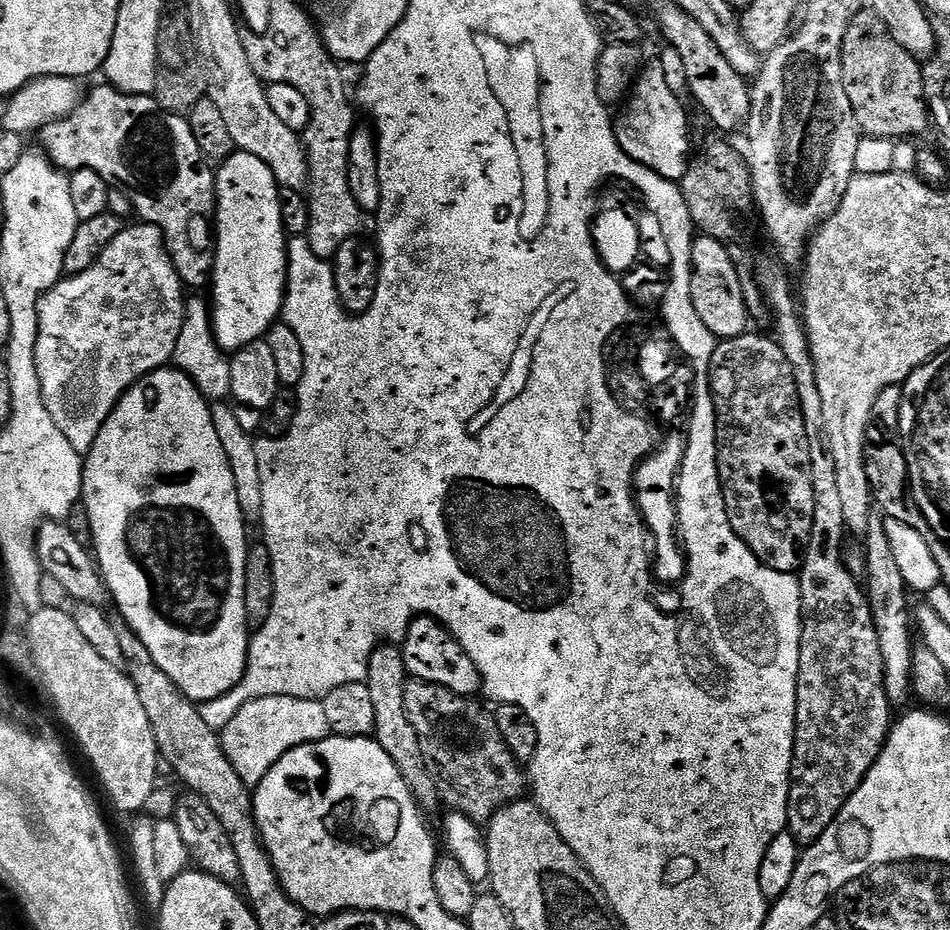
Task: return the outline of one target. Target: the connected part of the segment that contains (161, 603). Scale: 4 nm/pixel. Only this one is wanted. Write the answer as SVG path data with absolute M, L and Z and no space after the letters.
M165 366L156 372L152 372L149 376L143 376L135 386L129 388L125 392L124 397L116 403L116 409L110 414L110 418L106 418L106 422L102 426L102 430L98 430L98 438L94 442L94 446L83 457L84 461L84 490L82 493L82 508L88 511L88 524L92 527L92 540L96 543L94 547L94 559L98 565L98 571L108 584L108 590L111 599L116 600L116 604L120 607L120 612L124 615L123 623L132 629L132 632L142 642L142 646L146 646L146 650L150 650L150 658L154 658L154 662L158 666L158 670L162 670L162 674L166 674L166 678L180 689L181 695L185 699L195 702L197 705L206 703L207 700L214 700L219 696L226 696L230 689L237 684L242 677L248 665L248 645L250 643L250 625L246 618L246 554L250 547L250 539L248 540L249 529L246 527L246 521L242 510L238 506L238 490L234 486L234 474L230 470L230 462L226 458L226 450L222 450L222 442L218 442L218 430L214 430L214 422L212 421L212 410L209 401L205 400L203 394L196 389L192 379L186 373L177 370L172 366Z

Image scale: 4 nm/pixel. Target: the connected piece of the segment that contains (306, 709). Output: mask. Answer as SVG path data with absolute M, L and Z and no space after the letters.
M289 696L258 698L238 714L222 729L224 753L241 774L253 772L256 778L265 776L291 748L312 744L329 735L326 710L320 700L295 700Z

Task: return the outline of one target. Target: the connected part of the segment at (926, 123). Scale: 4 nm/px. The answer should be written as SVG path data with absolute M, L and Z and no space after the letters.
M862 10L856 15L850 22L850 26L846 30L844 35L844 41L842 42L842 82L846 86L846 98L850 98L850 106L852 107L852 115L856 117L857 129L865 137L876 137L878 139L891 140L893 142L899 141L901 138L916 138L919 132L924 132L927 128L930 128L930 113L928 111L928 101L924 99L924 74L921 65L917 62L917 59L913 58L906 49L895 41L891 36L890 30L887 28L886 22L882 22L882 18L878 18L878 14L874 14L870 10Z

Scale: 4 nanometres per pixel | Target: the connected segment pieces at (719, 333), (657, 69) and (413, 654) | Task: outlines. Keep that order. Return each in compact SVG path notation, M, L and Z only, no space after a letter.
M703 234L693 239L690 294L698 318L702 318L706 330L710 330L717 341L732 340L749 331L750 317L742 294L742 284L729 245L725 241Z
M652 58L649 64L647 61L641 67L636 83L632 85L631 92L628 93L619 109L619 111L621 110L620 117L617 115L614 120L614 131L616 140L620 143L620 149L631 160L637 160L642 166L654 170L662 178L673 182L679 182L684 177L690 163L690 152L688 156L688 116L684 113L680 101L682 101L681 97L670 90L669 84L666 82L666 73L662 70L659 59Z
M421 616L408 625L408 633L402 641L404 653L404 671L411 679L423 680L425 684L437 684L439 688L450 690L456 696L472 698L481 691L480 672L470 662L451 632L431 616Z

